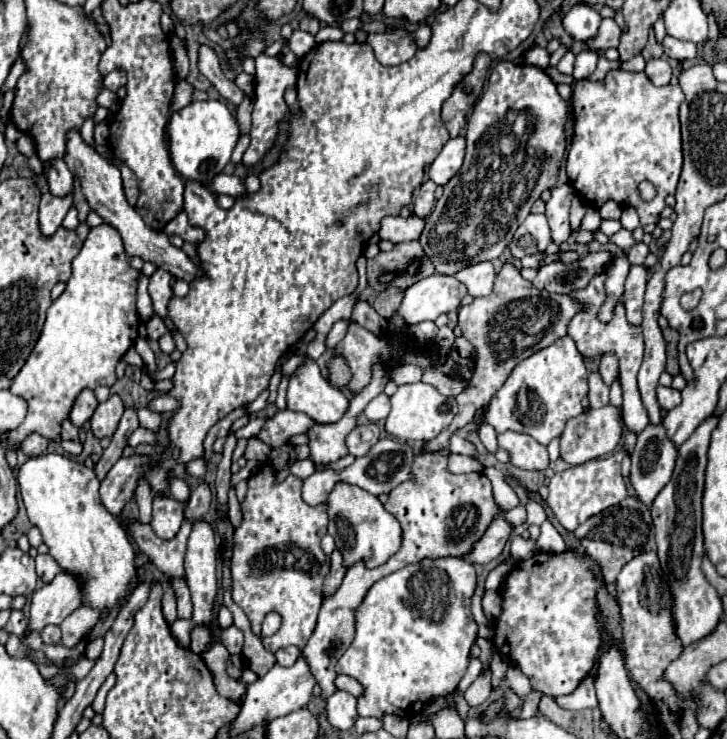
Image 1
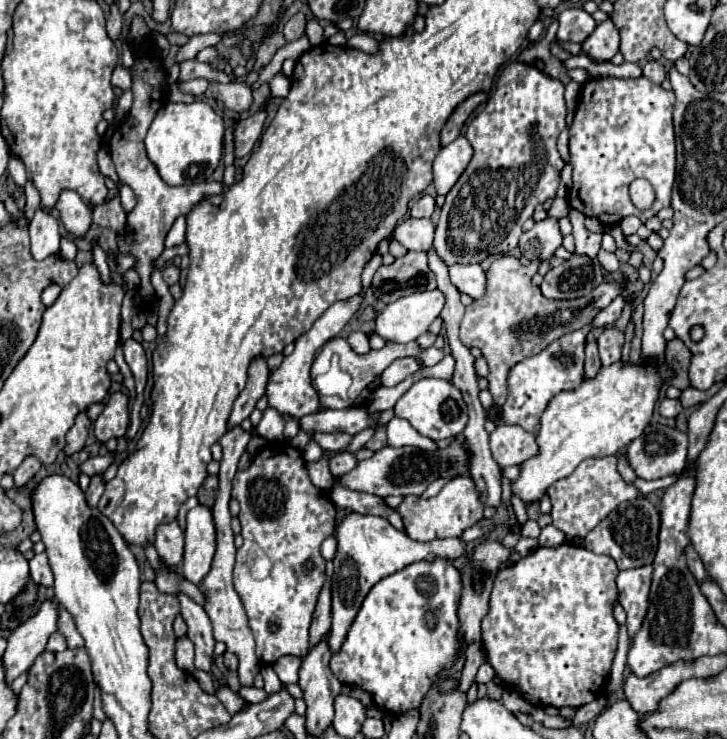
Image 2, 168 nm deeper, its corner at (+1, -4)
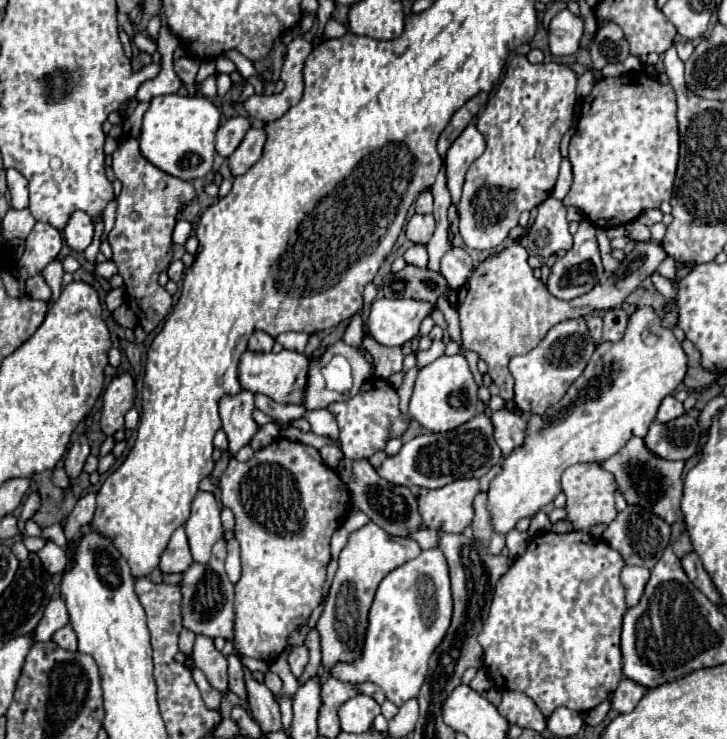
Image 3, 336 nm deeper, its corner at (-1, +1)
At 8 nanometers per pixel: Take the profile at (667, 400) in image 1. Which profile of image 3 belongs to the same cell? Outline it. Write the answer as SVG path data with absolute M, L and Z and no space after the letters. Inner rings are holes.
M667 396L661 406L659 406L659 412L657 412L657 422L671 422L679 416L683 416L685 410L683 410L683 404L679 400L675 400L673 396Z

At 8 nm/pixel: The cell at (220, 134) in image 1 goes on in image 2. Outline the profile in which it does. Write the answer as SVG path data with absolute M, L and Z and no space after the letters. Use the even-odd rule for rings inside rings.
M193 101L189 105L167 103L153 119L149 133L145 137L145 147L149 159L155 163L161 179L169 185L191 185L209 181L213 171L221 163L223 153L223 119L203 101Z

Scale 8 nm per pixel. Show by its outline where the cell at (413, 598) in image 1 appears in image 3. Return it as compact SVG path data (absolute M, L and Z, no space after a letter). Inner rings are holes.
M439 548L423 550L417 558L383 578L369 612L369 628L361 658L353 664L337 664L331 676L351 684L373 682L385 692L387 700L401 706L417 696L427 672L427 660L441 644L451 622L451 612L453 600L447 560Z

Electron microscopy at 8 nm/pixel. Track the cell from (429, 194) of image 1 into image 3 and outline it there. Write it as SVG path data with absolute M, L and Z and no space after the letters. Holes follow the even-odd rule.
M429 190L419 194L419 198L415 202L415 208L417 208L419 214L431 214L433 212L433 196L431 196Z

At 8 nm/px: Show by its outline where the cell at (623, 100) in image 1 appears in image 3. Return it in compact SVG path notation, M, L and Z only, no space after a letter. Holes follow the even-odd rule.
M627 72L627 74L619 76L619 78L601 78L593 86L593 92L583 100L581 120L579 120L581 134L573 136L571 144L569 144L569 162L571 162L571 168L573 168L573 184L571 184L569 194L563 198L563 204L579 208L585 214L585 218L591 220L597 228L605 228L607 230L607 228L613 228L613 226L627 224L627 222L635 220L641 212L651 210L651 208L659 208L659 204L663 200L669 200L671 198L671 190L673 190L673 182L675 182L677 160L679 160L679 130L677 130L675 112L677 112L677 104L675 104L675 92L673 92L673 88L669 84L665 84L665 86L659 84L655 78L647 76L645 72Z

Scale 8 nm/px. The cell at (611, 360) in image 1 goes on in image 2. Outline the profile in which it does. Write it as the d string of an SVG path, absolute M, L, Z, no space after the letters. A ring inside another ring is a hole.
M607 327L601 337L597 339L599 343L599 357L601 365L613 365L621 359L621 347L623 347L623 331L617 331L613 327Z

